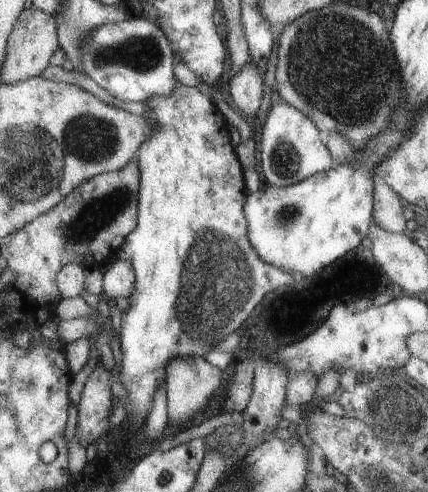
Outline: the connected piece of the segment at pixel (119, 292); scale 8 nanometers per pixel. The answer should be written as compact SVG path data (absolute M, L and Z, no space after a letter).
M118 258L103 274L103 294L107 299L130 298L133 295L136 273L129 259Z

